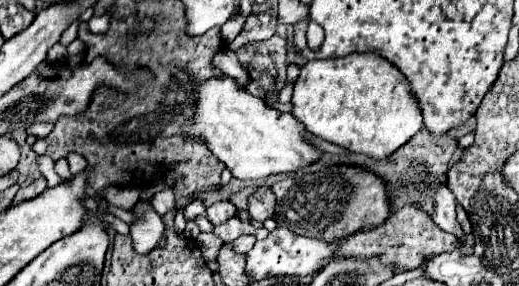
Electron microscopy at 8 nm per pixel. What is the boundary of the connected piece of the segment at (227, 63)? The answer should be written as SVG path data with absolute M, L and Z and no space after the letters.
M225 46L225 48L219 50L213 58L215 58L215 62L213 62L215 68L219 68L223 74L235 78L241 86L245 86L245 82L249 80L249 74L241 68L241 64L239 64L239 60L237 60L237 54L235 54L233 50L229 50L229 48Z

